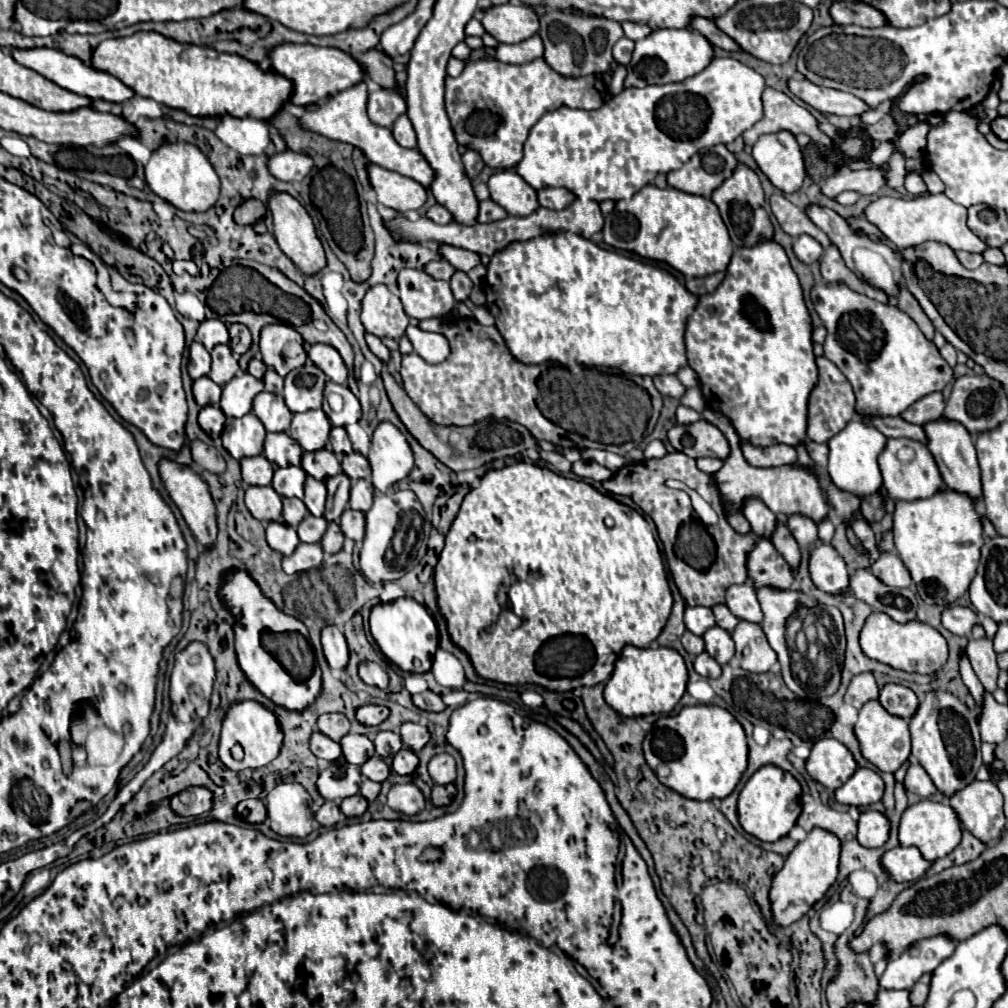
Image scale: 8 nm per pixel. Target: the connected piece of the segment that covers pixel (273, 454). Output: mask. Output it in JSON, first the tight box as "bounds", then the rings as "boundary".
{"bounds":[264,433,302,467],"boundary":[[[268,433],[264,441],[264,457],[278,467],[300,465],[302,449],[286,433]]]}

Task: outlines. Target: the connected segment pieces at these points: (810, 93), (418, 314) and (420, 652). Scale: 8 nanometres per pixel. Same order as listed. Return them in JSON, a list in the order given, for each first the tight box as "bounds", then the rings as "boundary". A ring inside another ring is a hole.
[{"bounds":[788,77,868,117],"boundary":[[[792,77],[788,81],[788,87],[798,99],[802,99],[804,103],[808,103],[810,107],[814,107],[822,113],[850,117],[850,115],[860,115],[860,113],[868,111],[868,105],[864,101],[860,101],[856,95],[828,89],[828,87],[818,87],[804,77]]]},{"bounds":[398,269,456,321],"boundary":[[[402,269],[398,289],[406,315],[418,321],[448,315],[456,303],[448,281],[434,279],[422,269]]]},{"bounds":[370,597,438,673],"boundary":[[[400,597],[392,603],[378,603],[370,613],[370,633],[378,643],[383,656],[402,671],[426,673],[432,667],[438,649],[438,625],[424,605],[412,597]]]}]

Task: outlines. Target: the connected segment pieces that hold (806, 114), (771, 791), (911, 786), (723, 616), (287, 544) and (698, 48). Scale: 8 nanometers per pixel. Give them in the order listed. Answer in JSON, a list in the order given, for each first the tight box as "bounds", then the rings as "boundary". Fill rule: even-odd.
[{"bounds":[742,87,832,149],"boundary":[[[766,87],[762,93],[762,103],[764,103],[764,117],[756,125],[752,125],[752,129],[742,133],[746,145],[754,145],[758,137],[764,133],[790,131],[794,135],[798,133],[810,135],[820,149],[832,149],[830,137],[826,137],[818,129],[818,121],[814,119],[814,115],[808,109],[796,105],[788,95],[772,87]]]},{"bounds":[738,765,802,841],"boundary":[[[764,765],[748,779],[744,789],[740,791],[738,797],[740,825],[744,827],[746,833],[758,837],[760,841],[778,841],[790,833],[790,829],[796,825],[800,817],[800,809],[802,809],[800,795],[802,795],[802,787],[788,771],[776,765]]]},{"bounds":[904,757,938,797],"boundary":[[[910,757],[910,767],[908,767],[908,773],[906,773],[904,787],[906,787],[910,793],[916,793],[916,795],[920,795],[920,797],[930,797],[930,795],[938,793],[934,781],[928,777],[926,769],[924,769],[914,757]]]},{"bounds":[712,605,740,631],"boundary":[[[714,605],[712,611],[714,611],[714,617],[716,617],[716,625],[720,625],[726,631],[734,631],[734,627],[738,625],[740,619],[726,605]]]},{"bounds":[266,521,300,555],"boundary":[[[274,521],[268,523],[266,527],[266,541],[274,551],[282,555],[290,555],[300,543],[296,529],[292,529],[286,523],[274,523]]]},{"bounds":[626,29,714,87],"boundary":[[[656,29],[648,37],[636,41],[634,57],[626,65],[628,77],[626,87],[646,87],[646,85],[666,85],[684,81],[710,65],[714,59],[712,43],[694,29]]]}]

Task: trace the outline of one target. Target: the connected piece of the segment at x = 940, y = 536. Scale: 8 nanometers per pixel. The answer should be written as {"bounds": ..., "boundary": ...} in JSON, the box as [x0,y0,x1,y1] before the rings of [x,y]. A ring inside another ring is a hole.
{"bounds":[892,487,984,605],"boundary":[[[942,487],[928,499],[896,501],[892,533],[896,551],[908,567],[924,603],[950,605],[968,589],[976,575],[980,547],[984,545],[982,515],[976,511],[972,497]]]}

